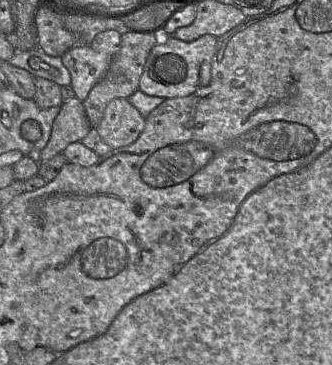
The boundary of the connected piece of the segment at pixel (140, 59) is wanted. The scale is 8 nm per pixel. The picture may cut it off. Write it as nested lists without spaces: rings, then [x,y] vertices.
[[[129,31],[121,35],[119,51],[112,56],[110,65],[103,77],[90,90],[83,101],[83,106],[92,128],[101,122],[108,103],[116,98],[128,98],[139,89],[140,77],[151,49],[160,42],[160,36],[155,33]]]

